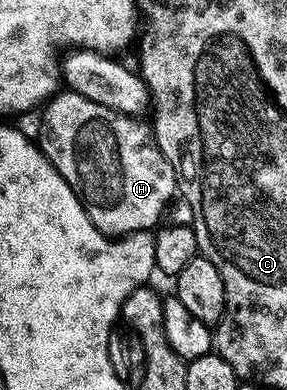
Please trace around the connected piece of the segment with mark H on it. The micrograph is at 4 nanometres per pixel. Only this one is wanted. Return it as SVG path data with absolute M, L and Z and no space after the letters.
M69 91L49 98L44 108L46 114L42 117L42 125L46 128L46 138L40 141L41 148L52 167L56 167L59 175L70 184L94 226L111 239L138 233L141 229L153 230L166 204L176 197L178 187L174 164L160 151L153 128L137 116L100 107L100 103L92 103L92 99L84 99L84 95Z

